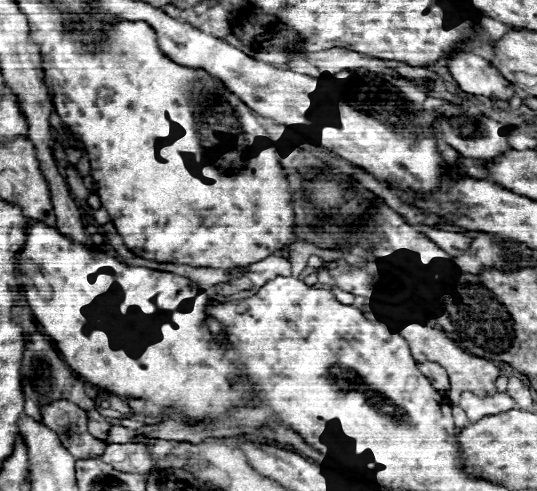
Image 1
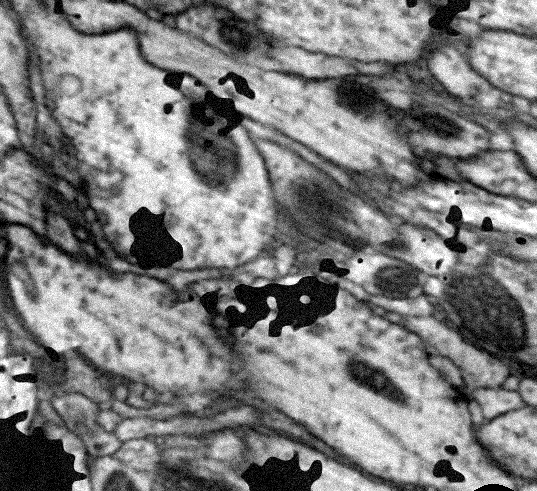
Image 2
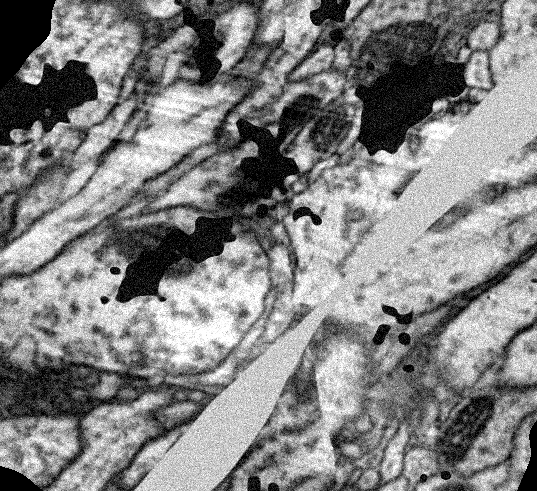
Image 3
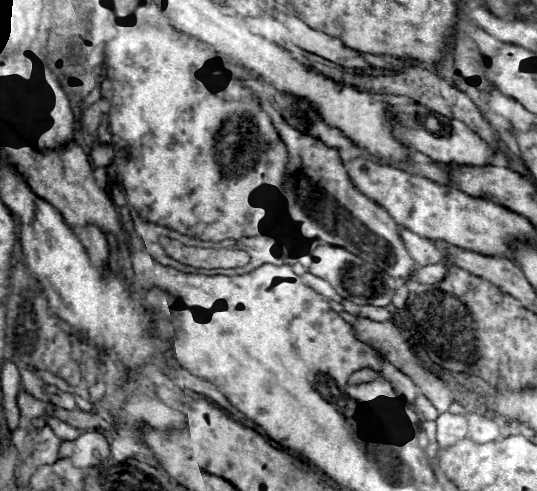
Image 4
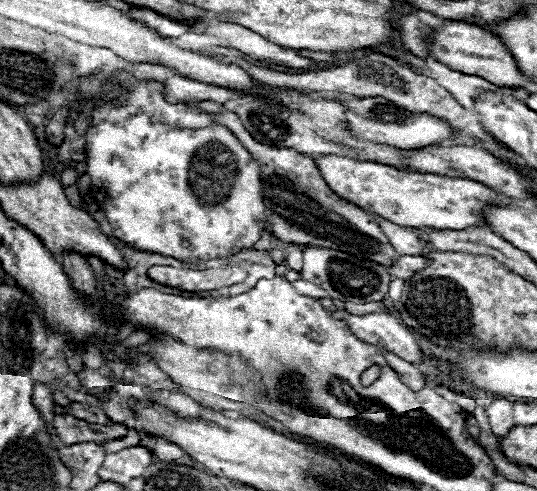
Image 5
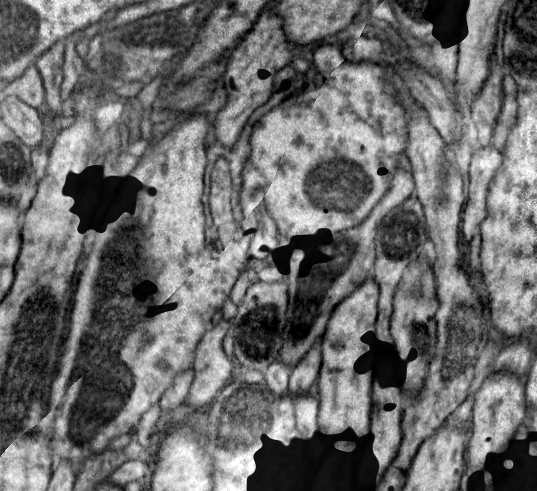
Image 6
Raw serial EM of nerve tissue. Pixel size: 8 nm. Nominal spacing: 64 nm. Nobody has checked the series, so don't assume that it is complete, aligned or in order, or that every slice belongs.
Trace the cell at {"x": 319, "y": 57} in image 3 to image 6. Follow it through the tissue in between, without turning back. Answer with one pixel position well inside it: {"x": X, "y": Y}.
{"x": 304, "y": 374}

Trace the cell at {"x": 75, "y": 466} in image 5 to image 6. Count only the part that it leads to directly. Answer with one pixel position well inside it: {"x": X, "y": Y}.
{"x": 28, "y": 87}

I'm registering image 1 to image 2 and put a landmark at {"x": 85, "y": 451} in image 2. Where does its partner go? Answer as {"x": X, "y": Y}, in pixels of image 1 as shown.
{"x": 71, "y": 454}

